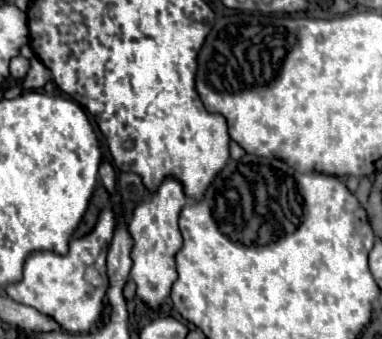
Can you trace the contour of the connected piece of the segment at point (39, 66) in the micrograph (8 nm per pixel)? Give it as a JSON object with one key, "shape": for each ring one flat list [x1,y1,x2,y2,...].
{"shape":[[32,58,30,64,32,64,32,68,26,74,26,78,22,80,22,88,24,90,40,90,50,80,50,72,44,68,44,64,38,58]]}

